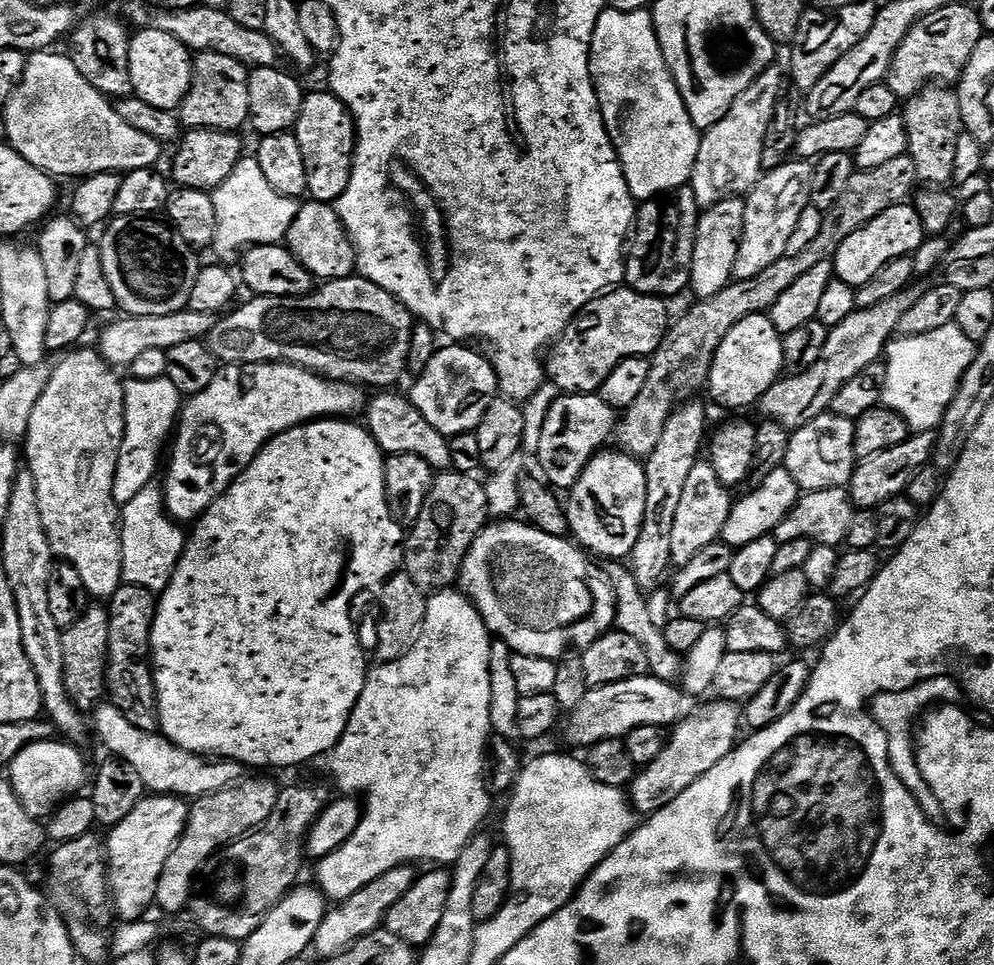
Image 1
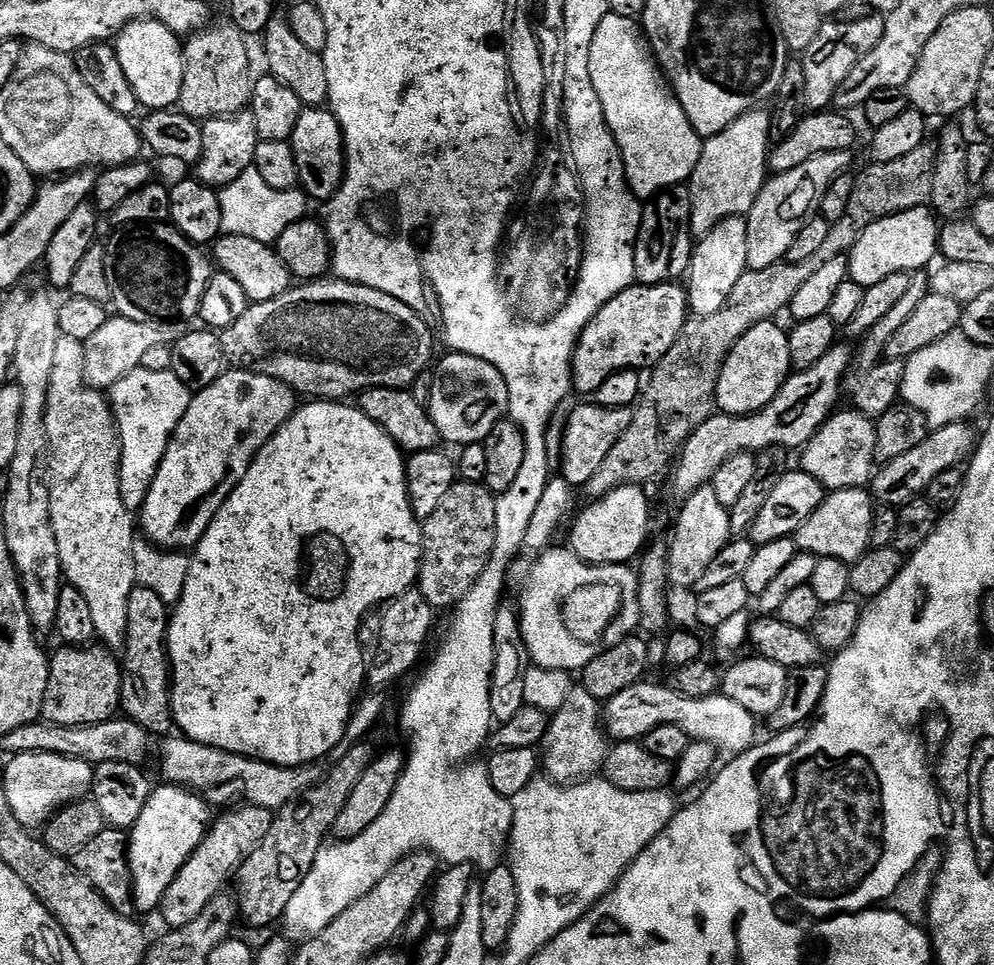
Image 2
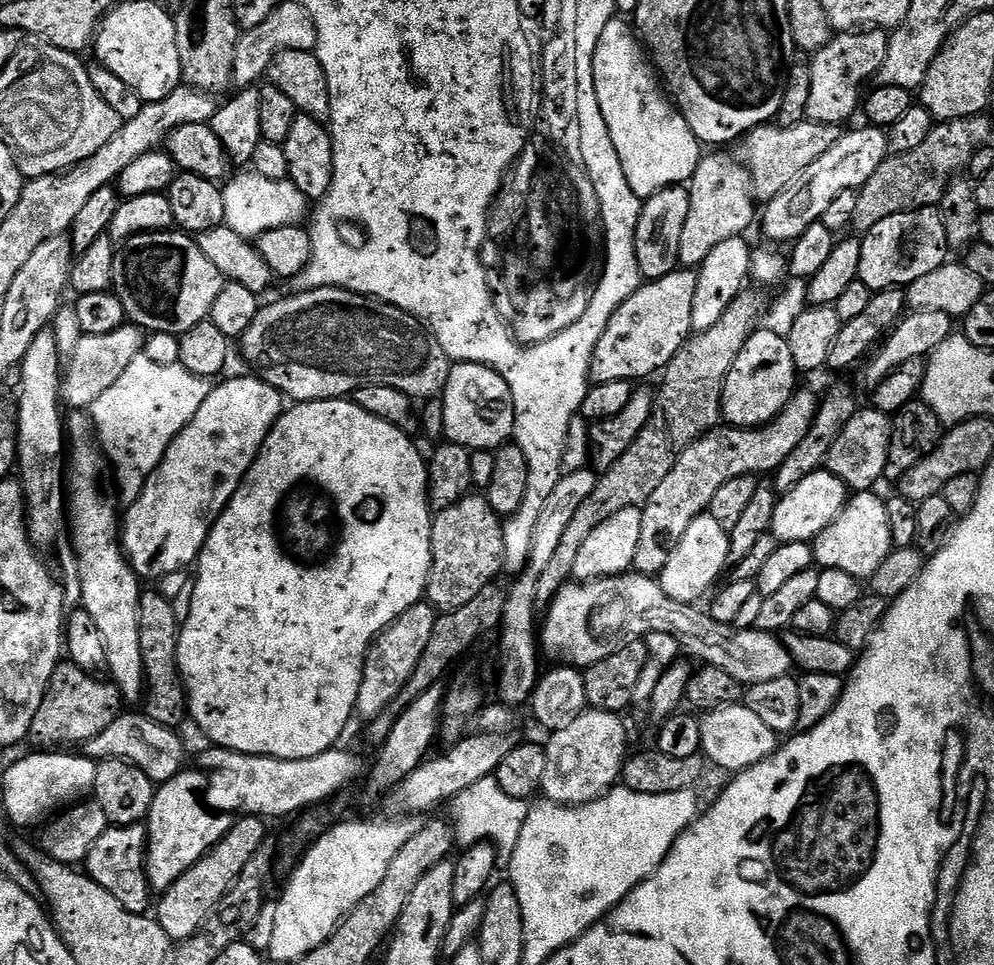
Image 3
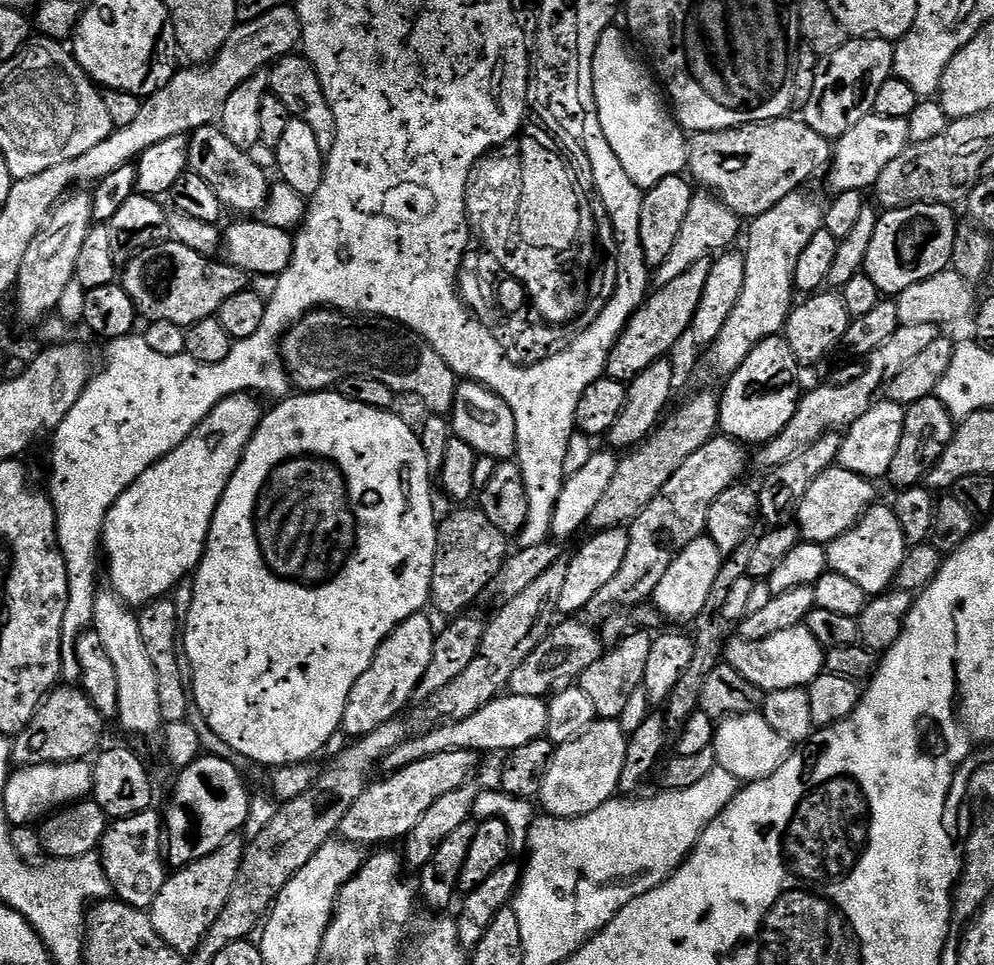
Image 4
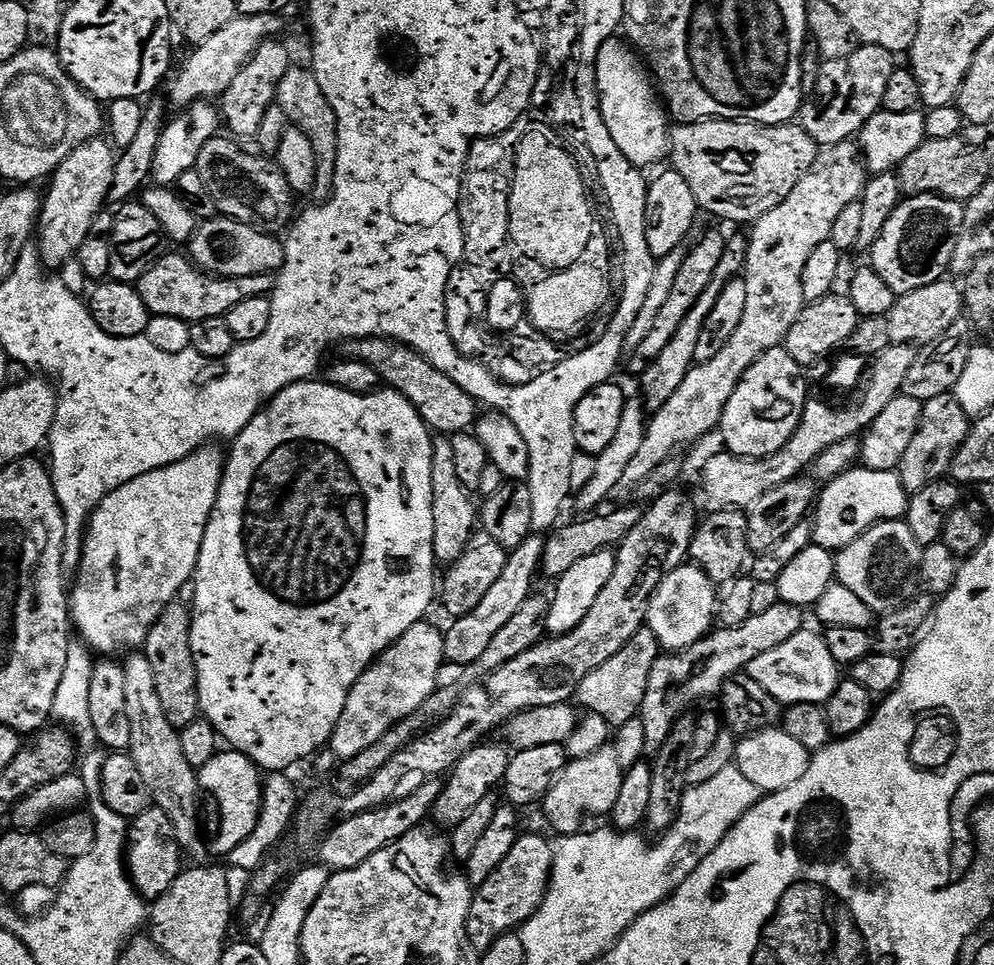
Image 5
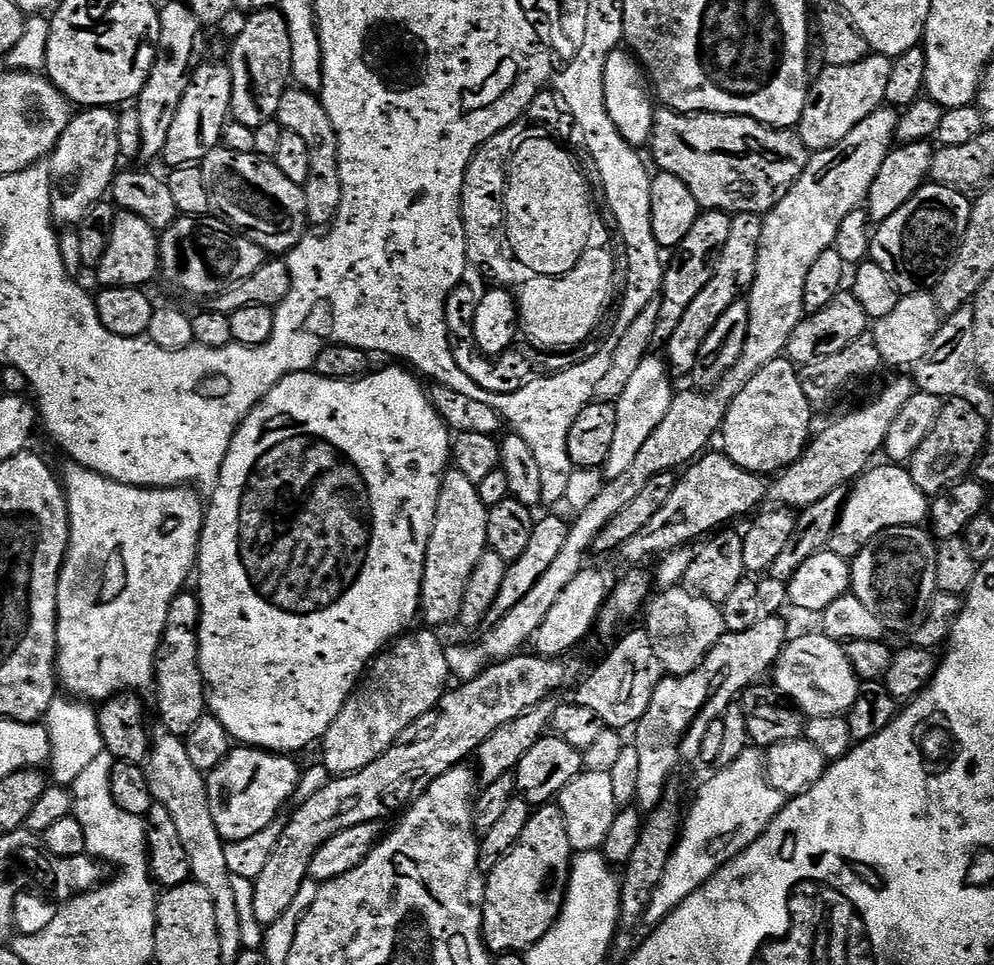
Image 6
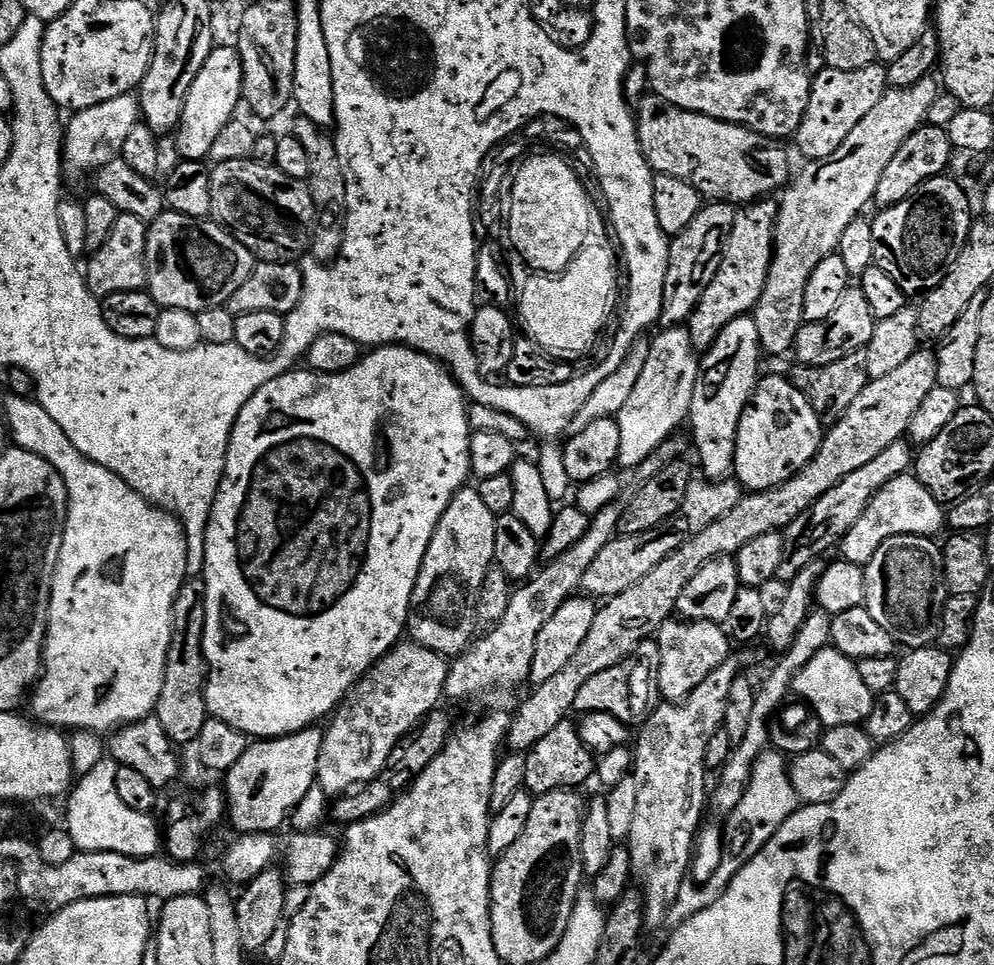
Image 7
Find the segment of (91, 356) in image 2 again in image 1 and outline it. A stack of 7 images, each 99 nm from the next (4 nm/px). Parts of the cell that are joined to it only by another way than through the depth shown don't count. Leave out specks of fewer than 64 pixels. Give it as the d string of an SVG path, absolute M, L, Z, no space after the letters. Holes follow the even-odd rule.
M187 307L182 312L174 314L162 314L161 316L129 316L125 315L124 320L116 320L104 333L100 336L100 345L98 351L101 356L108 362L109 365L117 366L116 364L124 364L131 366L134 358L138 358L146 350L162 350L167 352L169 348L179 346L182 342L194 342L195 340L204 340L216 325L217 314L198 314L198 310Z

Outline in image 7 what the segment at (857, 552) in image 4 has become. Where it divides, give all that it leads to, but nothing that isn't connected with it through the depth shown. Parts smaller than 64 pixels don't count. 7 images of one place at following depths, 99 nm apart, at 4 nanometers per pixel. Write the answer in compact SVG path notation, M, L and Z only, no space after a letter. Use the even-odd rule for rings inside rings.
M914 534L886 538L886 542L878 546L874 558L870 558L870 562L863 565L866 578L863 607L878 621L878 626L882 626L882 630L886 630L886 634L896 640L897 645L908 650L935 645L940 635L940 616L944 613L944 603L948 601L950 593L944 573L944 553L941 545L936 543L931 536Z

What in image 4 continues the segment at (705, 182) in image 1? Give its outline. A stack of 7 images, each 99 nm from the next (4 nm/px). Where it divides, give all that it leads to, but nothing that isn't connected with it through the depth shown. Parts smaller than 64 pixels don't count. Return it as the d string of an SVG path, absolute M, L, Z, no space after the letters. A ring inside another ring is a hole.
M697 191L690 202L690 210L686 213L686 222L682 222L682 230L678 230L678 239L674 242L674 250L670 250L670 255L666 257L666 262L662 262L662 266L654 269L655 287L670 286L670 282L674 282L674 278L686 274L686 270L690 270L690 266L694 266L694 262L702 262L731 249L735 245L732 243L735 242L739 232L741 235L741 217L733 214L711 192Z

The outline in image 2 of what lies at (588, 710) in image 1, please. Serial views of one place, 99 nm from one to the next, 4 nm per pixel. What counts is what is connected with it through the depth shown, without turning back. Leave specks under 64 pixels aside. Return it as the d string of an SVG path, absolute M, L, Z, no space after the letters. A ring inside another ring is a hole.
M641 682L630 686L603 705L602 727L613 741L639 741L650 730L654 730L654 726L669 724L686 730L689 741L710 744L717 753L729 752L727 755L732 758L748 751L757 743L757 717L752 716L750 710L738 706L738 702L722 694L706 698L686 698L663 683L648 683Z

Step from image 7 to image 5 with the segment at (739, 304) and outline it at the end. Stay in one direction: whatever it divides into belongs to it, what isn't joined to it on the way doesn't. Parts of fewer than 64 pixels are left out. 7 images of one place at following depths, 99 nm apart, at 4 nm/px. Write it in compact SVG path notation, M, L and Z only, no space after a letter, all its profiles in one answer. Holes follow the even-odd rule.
M736 236L725 243L722 262L718 262L718 270L714 270L714 278L710 278L710 286L706 286L706 290L702 290L702 298L694 302L694 310L690 310L690 314L682 318L674 338L670 338L670 343L662 349L662 354L658 354L658 358L654 358L652 365L639 377L640 384L644 387L643 406L649 413L658 411L662 406L666 406L666 402L670 402L671 396L678 391L678 386L682 386L686 374L697 363L696 351L698 338L702 338L702 326L706 318L710 318L710 310L714 310L714 302L718 302L718 294L722 294L728 281L737 279L743 273L747 255L748 240L745 237Z

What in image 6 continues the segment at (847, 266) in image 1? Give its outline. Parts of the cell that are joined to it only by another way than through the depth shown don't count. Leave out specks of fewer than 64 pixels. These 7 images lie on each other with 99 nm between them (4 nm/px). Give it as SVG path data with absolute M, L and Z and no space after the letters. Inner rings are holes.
M925 183L898 214L890 214L890 218L873 231L870 258L890 274L900 293L935 289L936 283L944 277L970 222L973 201L968 198L957 188Z

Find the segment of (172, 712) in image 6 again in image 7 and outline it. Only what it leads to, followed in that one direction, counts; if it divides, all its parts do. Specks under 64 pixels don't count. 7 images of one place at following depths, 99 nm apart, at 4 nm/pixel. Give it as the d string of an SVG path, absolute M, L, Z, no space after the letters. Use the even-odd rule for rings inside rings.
M188 578L178 590L172 611L172 641L166 658L166 674L162 694L156 703L154 715L162 722L162 730L177 746L195 745L202 726L209 720L205 690L208 689L208 663L204 657L206 630L206 586L203 579Z

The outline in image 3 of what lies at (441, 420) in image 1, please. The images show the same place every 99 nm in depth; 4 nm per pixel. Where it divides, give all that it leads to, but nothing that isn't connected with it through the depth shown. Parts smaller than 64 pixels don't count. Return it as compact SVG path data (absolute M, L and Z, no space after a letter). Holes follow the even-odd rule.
M453 363L448 369L446 386L442 393L444 436L449 441L469 450L495 450L509 443L516 430L516 411L510 386L492 368L485 364Z

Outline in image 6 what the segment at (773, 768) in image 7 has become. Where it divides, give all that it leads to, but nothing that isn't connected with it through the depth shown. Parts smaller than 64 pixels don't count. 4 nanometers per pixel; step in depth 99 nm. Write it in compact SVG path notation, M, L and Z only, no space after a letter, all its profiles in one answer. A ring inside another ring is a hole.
M749 746L730 766L713 771L713 776L696 792L696 801L692 809L687 809L686 823L682 828L682 835L676 841L676 850L672 853L670 862L662 874L661 882L653 892L652 901L647 912L647 923L655 926L664 921L690 894L703 888L705 882L719 870L723 864L730 862L740 852L744 852L770 826L770 822L783 810L786 798L768 781L768 774L764 770L766 756L761 749Z

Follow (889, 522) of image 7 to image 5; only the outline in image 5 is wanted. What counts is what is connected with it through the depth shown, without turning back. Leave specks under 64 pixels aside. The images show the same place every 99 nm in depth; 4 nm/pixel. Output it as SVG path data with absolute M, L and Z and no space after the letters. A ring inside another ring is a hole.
M854 466L838 478L827 481L819 489L814 504L812 539L833 554L850 546L866 530L884 520L899 520L908 509L909 493L904 491L896 472L879 472L863 466Z

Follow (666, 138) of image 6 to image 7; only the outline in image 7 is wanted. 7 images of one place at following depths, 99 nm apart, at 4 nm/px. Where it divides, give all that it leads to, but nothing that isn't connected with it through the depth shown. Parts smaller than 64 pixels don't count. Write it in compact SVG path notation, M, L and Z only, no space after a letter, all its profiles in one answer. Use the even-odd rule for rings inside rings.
M655 94L641 95L638 103L640 109L637 107L634 112L637 119L636 133L640 139L642 154L653 173L682 178L682 182L692 184L705 201L727 202L737 206L750 204L754 200L779 193L793 175L794 167L788 161L788 152L780 145L783 143L779 139L763 136L751 128L743 128L741 124L727 124L724 120L715 120L697 112L684 112Z

